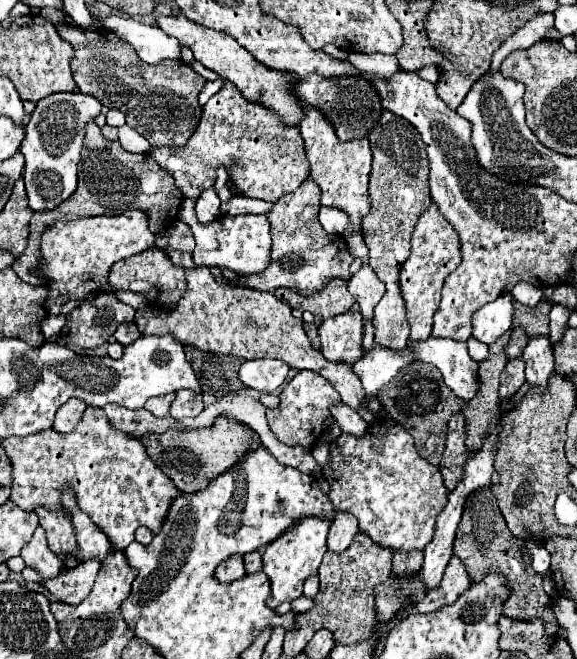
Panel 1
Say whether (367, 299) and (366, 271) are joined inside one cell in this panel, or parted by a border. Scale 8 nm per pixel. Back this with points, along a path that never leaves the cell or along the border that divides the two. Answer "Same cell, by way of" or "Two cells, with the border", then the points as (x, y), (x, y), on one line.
Same cell, by way of (365, 285)

